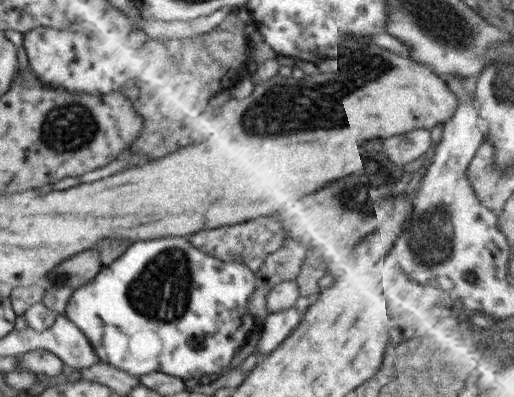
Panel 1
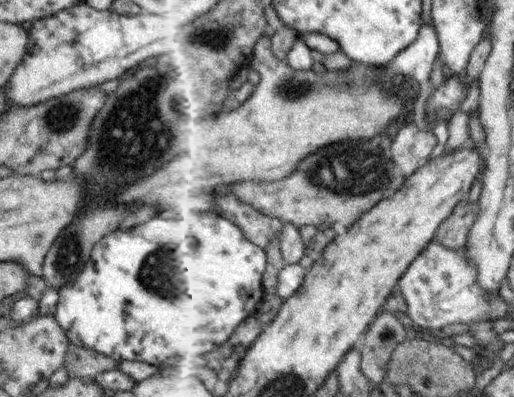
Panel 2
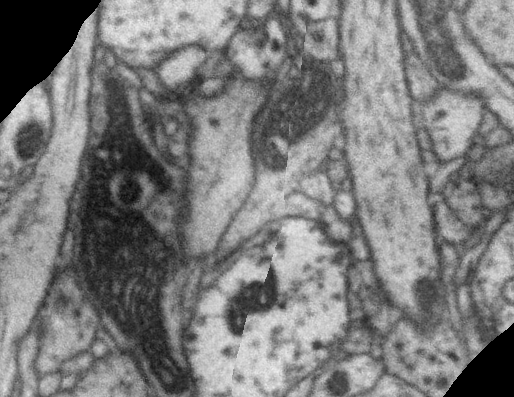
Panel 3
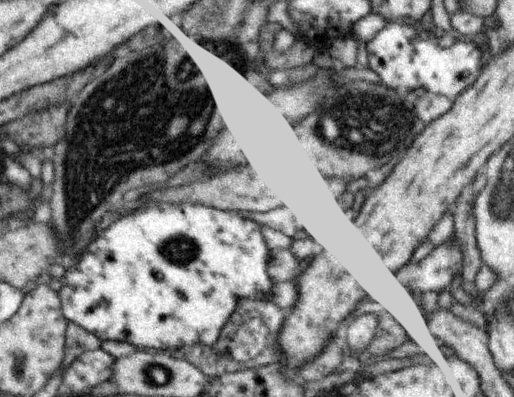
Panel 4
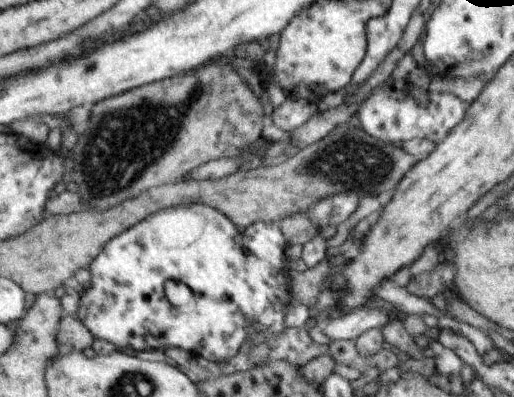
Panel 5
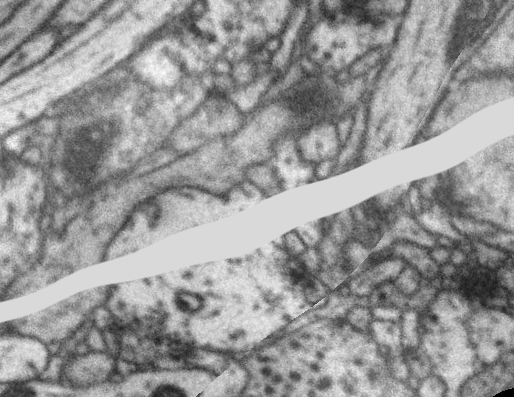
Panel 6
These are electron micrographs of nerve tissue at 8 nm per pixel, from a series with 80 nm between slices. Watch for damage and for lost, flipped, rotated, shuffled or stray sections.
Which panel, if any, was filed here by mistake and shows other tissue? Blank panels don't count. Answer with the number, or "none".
none

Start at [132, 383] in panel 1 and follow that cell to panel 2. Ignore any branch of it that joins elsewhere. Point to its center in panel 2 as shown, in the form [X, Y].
[82, 363]

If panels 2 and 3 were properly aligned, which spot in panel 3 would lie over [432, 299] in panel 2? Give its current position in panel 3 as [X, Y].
[454, 125]

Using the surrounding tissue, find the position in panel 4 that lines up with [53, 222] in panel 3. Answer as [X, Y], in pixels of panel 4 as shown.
[109, 38]

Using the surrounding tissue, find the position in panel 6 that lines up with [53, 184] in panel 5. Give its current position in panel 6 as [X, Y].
[29, 208]

